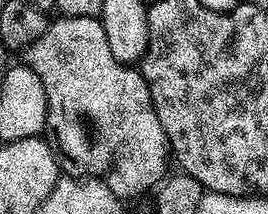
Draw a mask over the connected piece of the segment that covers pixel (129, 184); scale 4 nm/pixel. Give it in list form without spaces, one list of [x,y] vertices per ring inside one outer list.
[[[62,16],[58,18],[55,24],[53,21],[53,23],[46,27],[44,34],[40,34],[40,38],[36,38],[36,42],[32,42],[30,48],[25,49],[24,60],[29,68],[40,78],[40,82],[44,82],[44,94],[48,102],[48,110],[46,111],[48,143],[54,149],[54,156],[58,159],[59,169],[65,175],[75,178],[101,178],[108,186],[108,190],[112,190],[112,194],[116,194],[120,198],[138,196],[141,192],[148,191],[147,193],[149,193],[151,190],[157,189],[168,172],[168,169],[166,169],[166,159],[169,161],[172,156],[170,144],[167,142],[166,135],[164,134],[164,126],[160,126],[160,118],[156,118],[156,110],[150,97],[148,82],[143,78],[141,71],[137,67],[122,64],[112,55],[112,50],[108,47],[106,31],[99,17]]]

